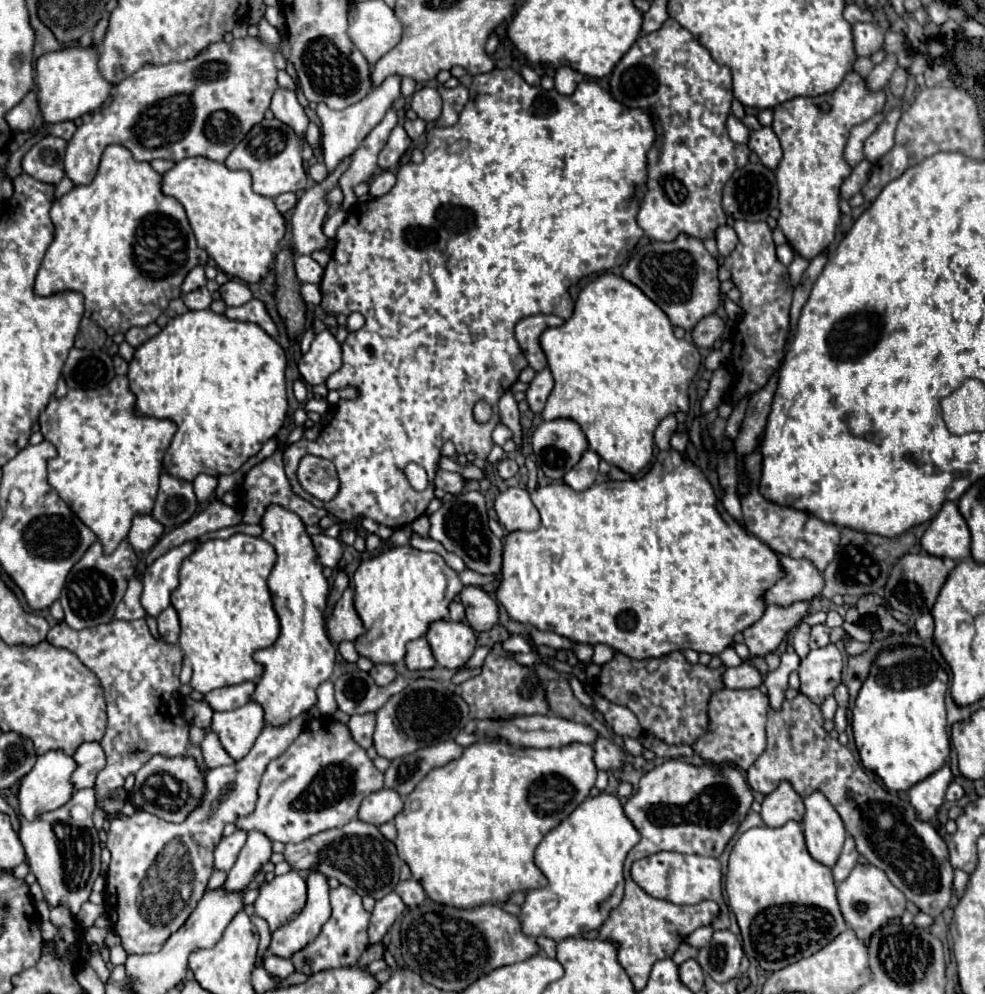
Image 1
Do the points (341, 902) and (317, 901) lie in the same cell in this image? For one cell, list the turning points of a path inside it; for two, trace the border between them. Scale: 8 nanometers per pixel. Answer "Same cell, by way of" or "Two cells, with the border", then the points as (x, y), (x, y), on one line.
Two cells, with the border (291, 959), (293, 955), (305, 950), (305, 947), (308, 947), (317, 939), (323, 925), (331, 918), (330, 889)

